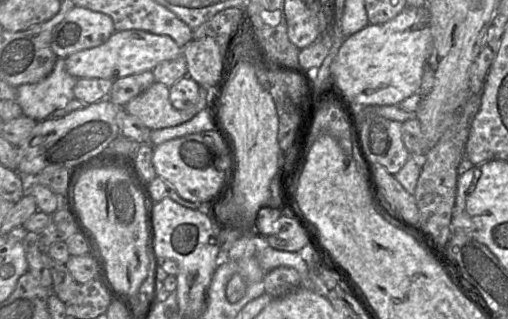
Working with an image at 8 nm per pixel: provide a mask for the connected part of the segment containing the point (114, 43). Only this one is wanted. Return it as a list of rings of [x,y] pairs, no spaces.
[[[143,30],[115,31],[103,44],[75,52],[65,58],[67,72],[78,78],[116,80],[153,68],[160,62],[173,60],[182,55],[182,48],[167,35],[157,35]]]

